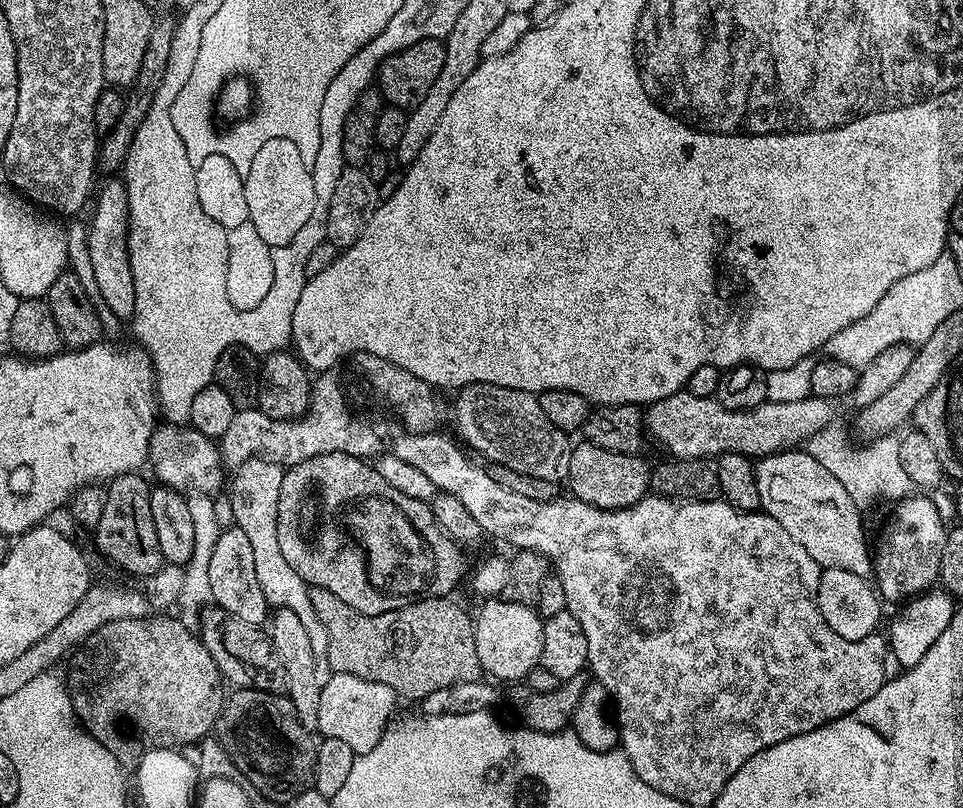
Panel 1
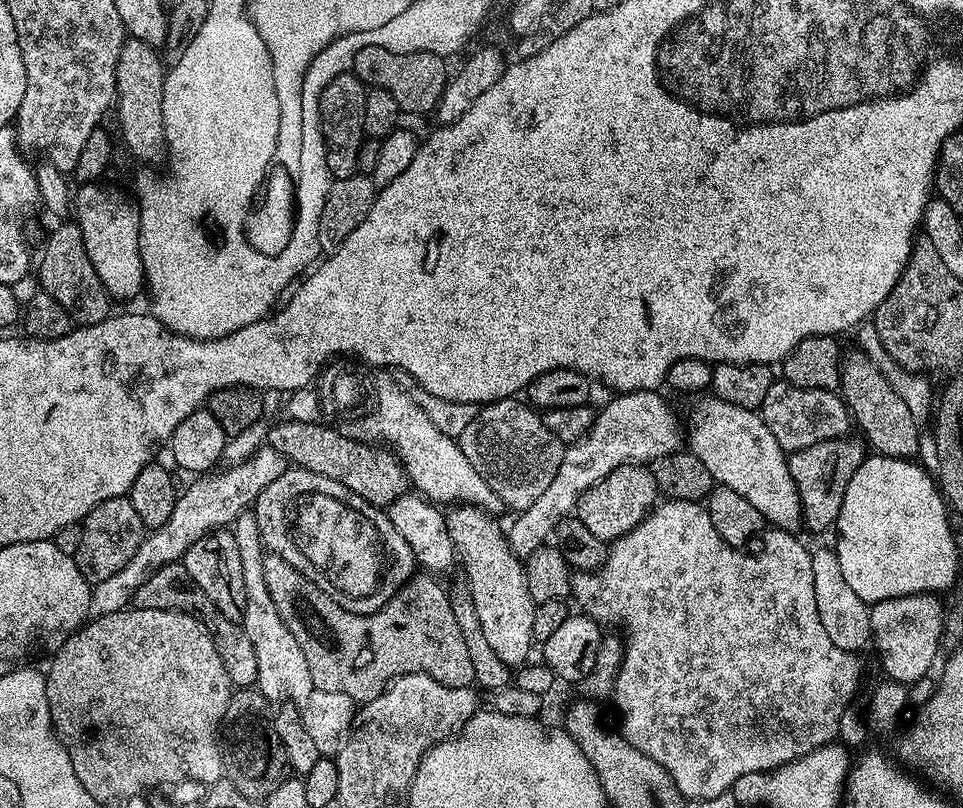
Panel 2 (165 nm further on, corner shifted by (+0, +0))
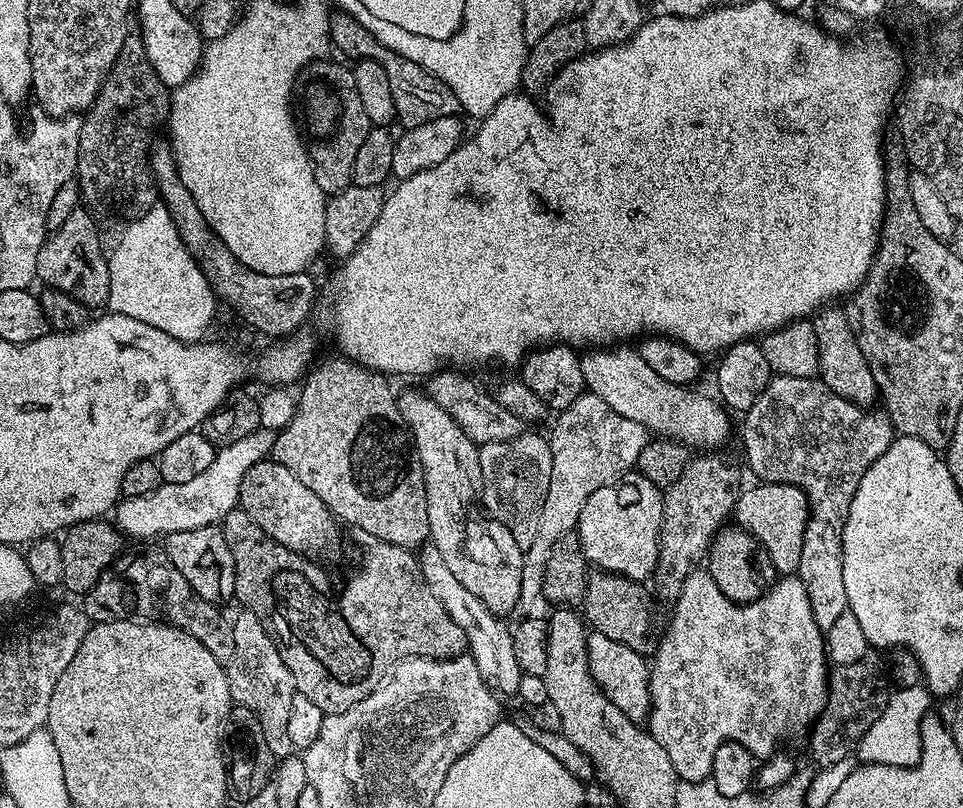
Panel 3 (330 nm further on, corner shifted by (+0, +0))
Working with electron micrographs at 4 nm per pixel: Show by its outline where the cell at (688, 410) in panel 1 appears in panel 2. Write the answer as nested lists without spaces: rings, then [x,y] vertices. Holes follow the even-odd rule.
[[[656,390],[651,392],[622,392],[613,395],[611,397],[613,400],[604,409],[599,409],[596,412],[596,421],[592,424],[590,431],[578,442],[565,447],[562,454],[562,466],[558,466],[558,474],[554,474],[554,482],[550,482],[550,486],[546,486],[544,493],[535,500],[534,506],[523,509],[517,515],[520,517],[512,525],[507,525],[506,535],[515,556],[527,558],[530,554],[534,554],[534,550],[549,543],[553,539],[558,522],[562,522],[565,516],[573,515],[576,503],[580,501],[582,494],[586,494],[586,490],[590,490],[590,486],[602,482],[602,478],[606,478],[606,474],[618,470],[618,466],[623,464],[647,465],[658,458],[666,458],[666,454],[681,451],[685,447],[685,425],[684,428],[680,425],[679,418],[672,413],[671,406],[659,396],[660,394]]]

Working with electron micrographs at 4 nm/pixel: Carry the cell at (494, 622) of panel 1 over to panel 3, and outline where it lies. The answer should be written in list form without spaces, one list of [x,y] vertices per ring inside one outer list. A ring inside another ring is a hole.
[[[427,391],[420,392],[404,392],[396,396],[396,408],[400,412],[400,416],[404,420],[404,427],[408,429],[413,445],[416,450],[416,457],[420,459],[420,465],[424,471],[424,489],[426,490],[426,514],[428,515],[428,536],[430,542],[438,550],[438,554],[442,554],[442,559],[446,561],[446,566],[450,566],[450,574],[454,574],[454,578],[458,578],[458,582],[462,582],[462,586],[466,586],[466,590],[470,590],[470,594],[474,594],[474,598],[478,598],[486,606],[490,606],[490,610],[494,615],[501,618],[507,617],[507,612],[512,612],[518,608],[520,604],[520,591],[522,590],[522,570],[524,569],[524,552],[519,542],[514,538],[512,531],[504,524],[499,524],[493,520],[491,516],[482,511],[482,485],[480,483],[480,450],[479,447],[468,435],[466,430],[462,430],[462,426],[458,426],[458,422],[454,422],[454,418],[450,418],[450,414],[446,414],[446,410],[442,410],[442,406],[438,406],[438,402],[434,402],[428,397]]]

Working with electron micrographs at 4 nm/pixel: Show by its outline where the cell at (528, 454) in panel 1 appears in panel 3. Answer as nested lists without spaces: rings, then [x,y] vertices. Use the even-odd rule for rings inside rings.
[[[524,430],[521,436],[492,440],[479,445],[480,483],[482,504],[487,515],[512,531],[521,549],[527,550],[536,533],[536,520],[550,486],[552,445],[547,435],[539,436],[536,430]]]

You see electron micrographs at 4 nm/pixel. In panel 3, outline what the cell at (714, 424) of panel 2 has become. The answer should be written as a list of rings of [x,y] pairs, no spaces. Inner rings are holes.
[[[605,346],[585,351],[580,356],[580,369],[587,391],[602,398],[622,418],[638,422],[657,437],[678,440],[692,450],[720,450],[732,432],[729,409],[715,395],[695,396],[685,385],[658,378],[643,355],[632,346]]]

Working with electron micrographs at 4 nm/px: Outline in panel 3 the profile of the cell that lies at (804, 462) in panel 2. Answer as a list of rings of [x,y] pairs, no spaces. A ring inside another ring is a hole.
[[[757,483],[757,488],[745,487],[736,499],[734,519],[739,527],[747,532],[761,549],[768,551],[772,564],[777,568],[777,573],[792,574],[799,569],[800,555],[802,554],[802,542],[804,532],[808,529],[808,517],[810,515],[810,497],[803,488],[796,488],[793,484]]]

